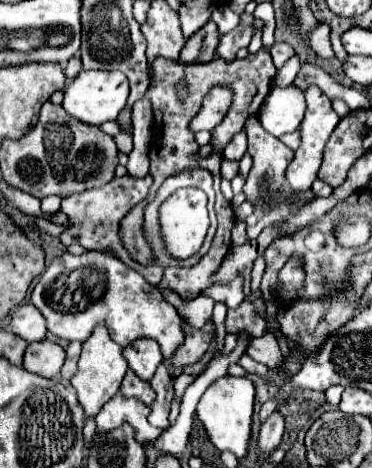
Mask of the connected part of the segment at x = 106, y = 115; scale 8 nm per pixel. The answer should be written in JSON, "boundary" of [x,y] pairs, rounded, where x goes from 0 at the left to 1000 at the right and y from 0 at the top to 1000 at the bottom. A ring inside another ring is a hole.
{"boundary":[[[218,150],[212,162],[175,188],[169,231],[207,256],[228,265],[277,265],[293,256],[315,256],[315,248],[341,226],[347,209],[347,175],[331,154],[282,154],[282,150]]]}

